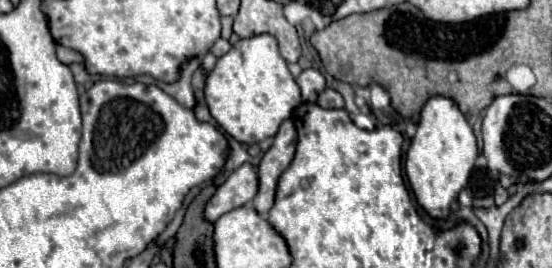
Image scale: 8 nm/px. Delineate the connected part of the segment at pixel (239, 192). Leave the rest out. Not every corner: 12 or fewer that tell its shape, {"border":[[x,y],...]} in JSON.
{"border":[[243,164],[205,206],[215,222],[251,204],[259,188],[257,168]]}

